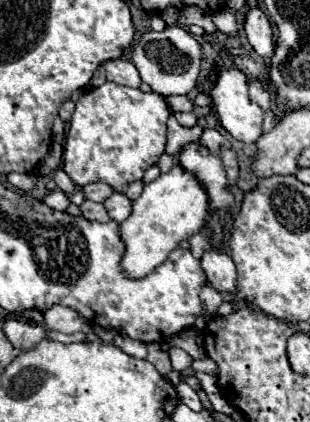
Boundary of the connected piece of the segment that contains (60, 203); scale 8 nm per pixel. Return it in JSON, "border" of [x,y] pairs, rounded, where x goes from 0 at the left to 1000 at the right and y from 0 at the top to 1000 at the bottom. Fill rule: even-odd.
{"border":[[[168,450],[148,469],[142,469],[142,483],[155,483],[168,498],[213,498],[219,493],[219,483],[226,483],[226,474],[219,474],[219,464],[200,455],[200,450]]]}

